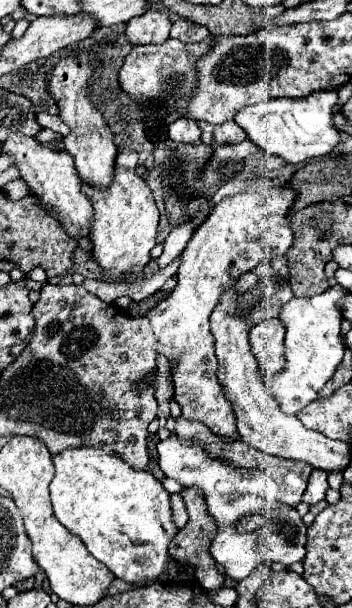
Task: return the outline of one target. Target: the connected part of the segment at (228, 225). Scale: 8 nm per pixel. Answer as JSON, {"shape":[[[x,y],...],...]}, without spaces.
{"shape":[[[256,176],[256,188],[254,190],[244,190],[234,196],[224,198],[220,204],[214,206],[212,214],[208,220],[194,232],[192,240],[182,252],[180,266],[178,266],[178,286],[174,292],[162,300],[158,306],[154,306],[148,312],[148,320],[154,328],[154,336],[158,340],[158,350],[170,360],[176,362],[174,368],[174,400],[182,408],[182,416],[188,420],[196,420],[206,424],[212,434],[224,436],[230,440],[238,438],[236,430],[236,418],[232,404],[222,394],[220,382],[216,378],[216,368],[218,360],[214,354],[214,336],[210,332],[210,314],[220,302],[220,296],[224,290],[228,290],[244,272],[250,272],[256,264],[270,260],[274,256],[286,254],[286,250],[292,244],[292,230],[288,226],[288,212],[292,208],[292,202],[296,198],[296,190],[290,188],[288,184],[278,184],[266,176]]]}

